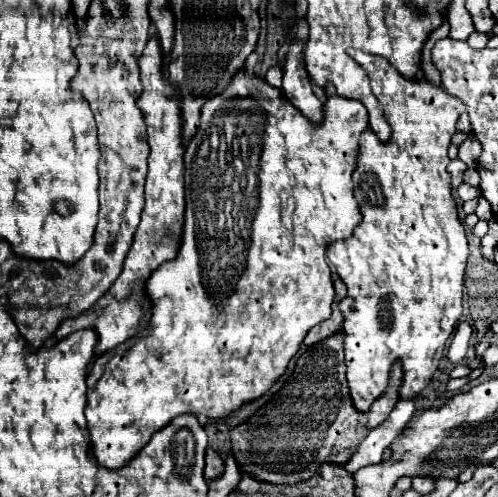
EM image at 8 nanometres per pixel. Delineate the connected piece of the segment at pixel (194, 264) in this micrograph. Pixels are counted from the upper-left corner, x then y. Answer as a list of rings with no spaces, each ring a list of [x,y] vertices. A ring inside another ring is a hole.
[[[244,71],[236,73],[232,83],[226,87],[222,97],[216,97],[214,101],[208,99],[202,107],[202,119],[200,129],[194,135],[194,139],[188,143],[184,153],[184,165],[186,165],[186,221],[184,221],[184,237],[178,251],[178,257],[170,263],[164,263],[158,267],[152,277],[146,283],[146,293],[152,301],[152,321],[150,321],[150,337],[142,339],[130,339],[124,345],[118,345],[116,349],[100,355],[94,359],[86,385],[88,385],[88,405],[86,405],[86,421],[90,431],[90,445],[92,455],[96,457],[98,465],[106,469],[122,469],[140,449],[150,441],[150,437],[166,427],[174,417],[178,415],[196,415],[200,419],[212,419],[222,421],[230,417],[234,411],[238,411],[244,403],[250,403],[258,397],[262,397],[270,387],[276,385],[276,381],[286,373],[290,359],[298,353],[300,343],[304,341],[306,333],[326,321],[332,313],[332,301],[334,301],[334,285],[332,285],[332,273],[326,263],[326,249],[334,239],[348,239],[352,237],[354,227],[362,221],[362,213],[358,209],[358,203],[354,199],[354,185],[352,185],[352,173],[354,173],[354,159],[358,161],[358,141],[360,133],[368,129],[368,113],[362,101],[358,99],[344,99],[338,95],[326,95],[324,105],[324,121],[322,125],[314,127],[296,107],[292,107],[282,95],[278,95],[278,89],[270,87],[264,79],[258,75],[248,77]],[[218,135],[224,135],[224,143],[232,151],[218,153],[216,143]]]

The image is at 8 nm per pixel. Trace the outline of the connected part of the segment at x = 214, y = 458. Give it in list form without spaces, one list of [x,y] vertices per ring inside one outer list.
[[[208,449],[206,451],[206,467],[204,467],[204,477],[206,481],[214,481],[224,473],[224,459],[214,451]]]

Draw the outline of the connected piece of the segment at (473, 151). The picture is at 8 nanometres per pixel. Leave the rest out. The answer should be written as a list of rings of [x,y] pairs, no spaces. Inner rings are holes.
[[[468,135],[468,139],[460,145],[458,157],[460,157],[468,167],[474,167],[476,161],[478,161],[478,157],[480,157],[480,151],[482,151],[482,147],[480,147],[478,139],[474,139],[472,135]]]

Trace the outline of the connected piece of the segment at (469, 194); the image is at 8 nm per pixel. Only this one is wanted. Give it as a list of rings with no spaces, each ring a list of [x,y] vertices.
[[[462,183],[460,187],[458,187],[458,197],[462,199],[462,201],[470,201],[470,199],[478,199],[482,193],[480,193],[480,189],[478,187],[472,187],[472,185],[468,185],[468,183]]]

